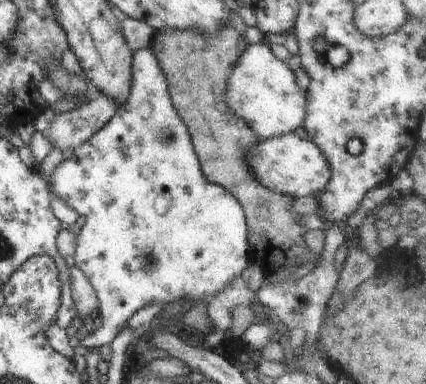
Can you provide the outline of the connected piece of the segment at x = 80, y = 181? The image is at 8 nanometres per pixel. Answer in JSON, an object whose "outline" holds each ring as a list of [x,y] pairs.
{"outline":[[[150,47],[136,50],[132,54],[132,82],[130,93],[126,102],[121,105],[111,120],[108,120],[87,142],[81,143],[74,150],[74,154],[68,160],[62,161],[53,172],[53,186],[55,191],[73,210],[79,215],[85,216],[86,223],[82,226],[78,234],[78,245],[76,248],[75,264],[79,270],[83,271],[89,279],[90,285],[95,289],[99,306],[97,316],[99,323],[94,334],[90,334],[79,342],[80,346],[86,348],[96,348],[103,344],[110,344],[123,328],[125,328],[128,320],[143,306],[158,302],[164,304],[163,308],[168,309],[188,309],[197,303],[206,302],[211,299],[211,295],[225,286],[243,270],[247,268],[250,260],[250,248],[247,238],[247,228],[245,224],[246,218],[242,206],[230,192],[227,192],[222,186],[209,182],[205,178],[194,146],[186,127],[186,124],[179,118],[177,111],[172,105],[170,94],[168,91],[167,81],[165,80],[163,71],[153,54]]]}

